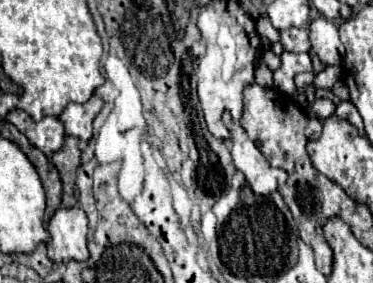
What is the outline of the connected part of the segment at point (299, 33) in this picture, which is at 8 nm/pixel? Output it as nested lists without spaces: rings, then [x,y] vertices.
[[[288,28],[280,32],[280,42],[284,46],[284,50],[288,52],[308,52],[310,50],[310,40],[308,40],[308,32],[304,28]]]

